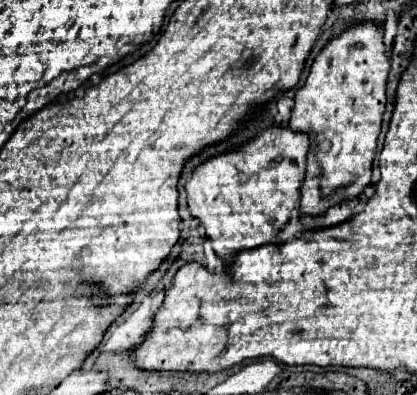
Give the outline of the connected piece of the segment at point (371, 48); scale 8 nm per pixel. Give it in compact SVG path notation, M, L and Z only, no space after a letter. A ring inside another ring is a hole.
M375 23L355 25L327 43L317 55L305 85L297 91L289 127L291 131L307 133L311 141L307 177L299 201L301 215L319 217L327 213L329 207L359 197L369 185L381 119L387 105L385 83L389 59L383 51L383 31ZM345 179L353 181L345 185Z

